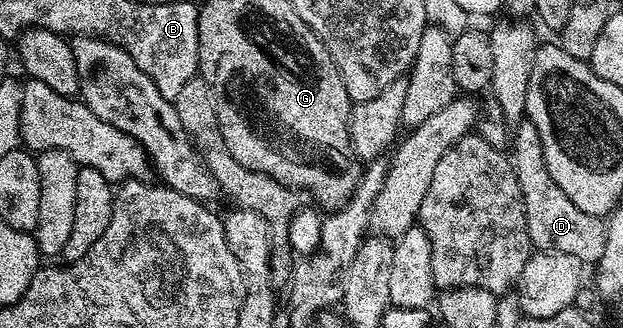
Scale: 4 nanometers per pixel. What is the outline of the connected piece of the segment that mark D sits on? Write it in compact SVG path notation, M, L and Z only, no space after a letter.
M522 119L512 132L511 162L523 193L530 244L538 251L553 250L555 253L571 254L584 265L597 264L603 257L606 224L603 222L602 216L583 213L583 209L579 209L579 205L575 205L575 201L571 201L571 197L567 197L567 193L563 193L563 189L559 189L559 185L555 185L543 155L543 141L539 139L539 129L535 129L535 125L529 119Z

